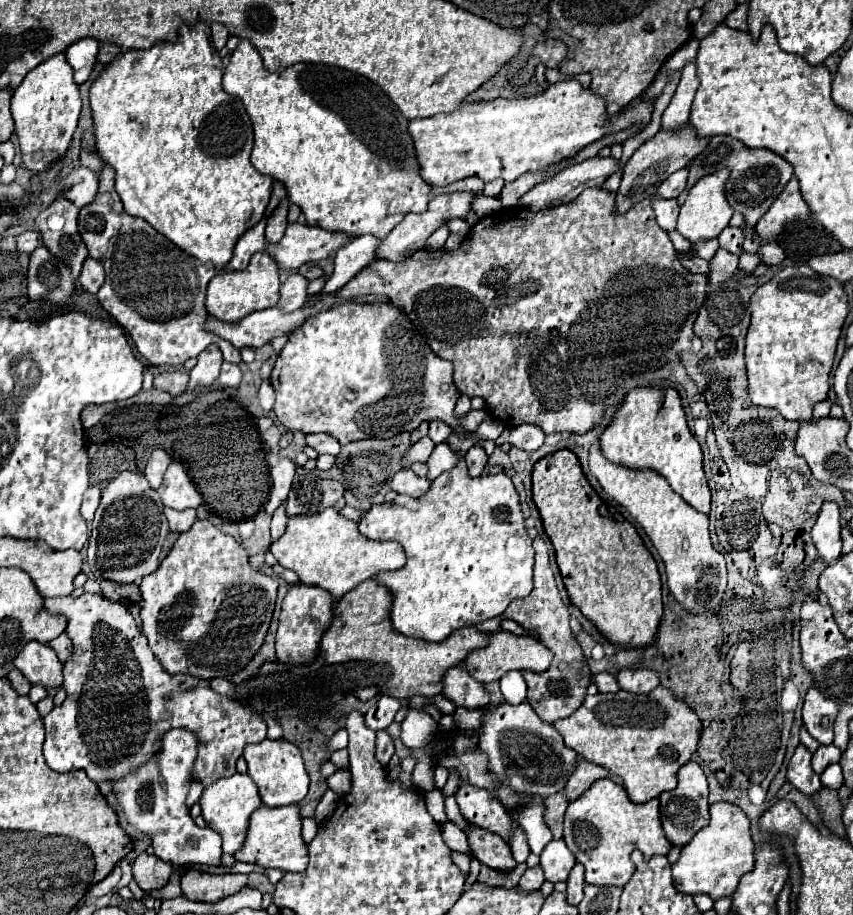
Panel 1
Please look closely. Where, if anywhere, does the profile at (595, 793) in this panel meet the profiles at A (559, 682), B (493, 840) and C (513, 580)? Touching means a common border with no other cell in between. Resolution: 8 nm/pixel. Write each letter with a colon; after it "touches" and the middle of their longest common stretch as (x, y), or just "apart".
A: apart
B: apart
C: apart

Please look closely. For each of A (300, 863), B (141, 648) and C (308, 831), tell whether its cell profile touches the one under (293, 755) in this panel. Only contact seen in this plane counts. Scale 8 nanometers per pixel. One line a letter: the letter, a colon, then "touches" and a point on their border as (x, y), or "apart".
A: touches (279, 806)
B: touches (250, 743)
C: apart

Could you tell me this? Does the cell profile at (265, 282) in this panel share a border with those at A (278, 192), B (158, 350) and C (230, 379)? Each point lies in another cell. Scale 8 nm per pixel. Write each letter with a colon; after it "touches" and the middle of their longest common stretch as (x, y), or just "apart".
A: apart
B: touches (206, 295)
C: apart

